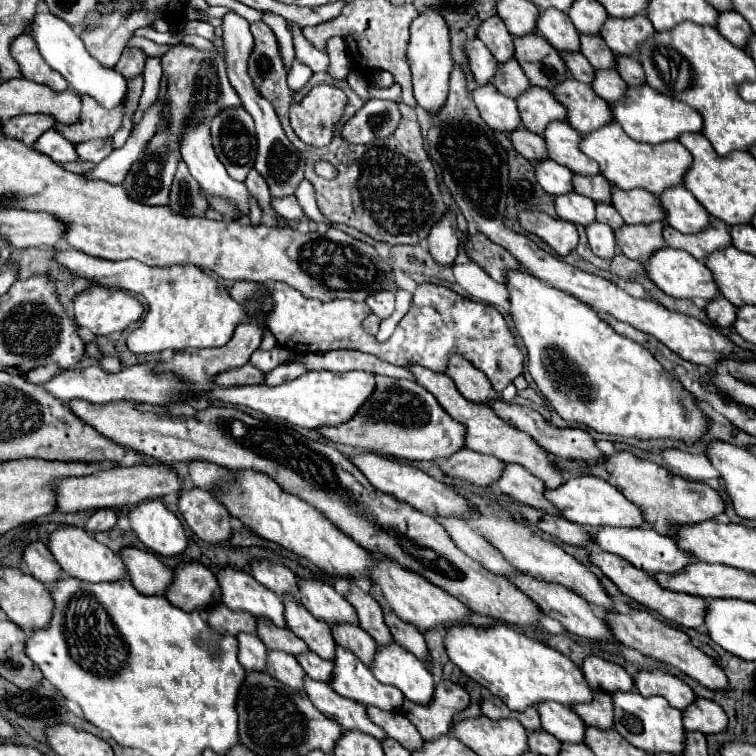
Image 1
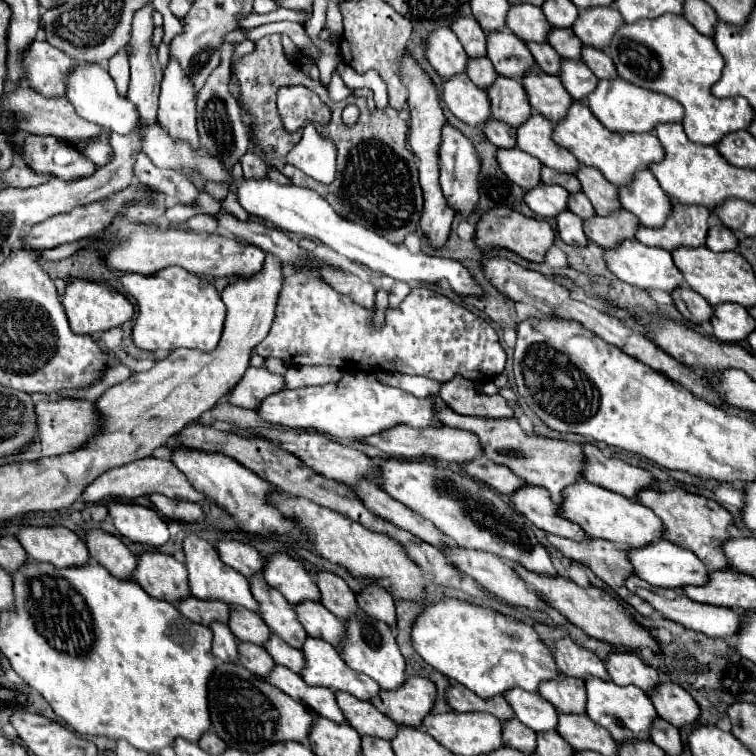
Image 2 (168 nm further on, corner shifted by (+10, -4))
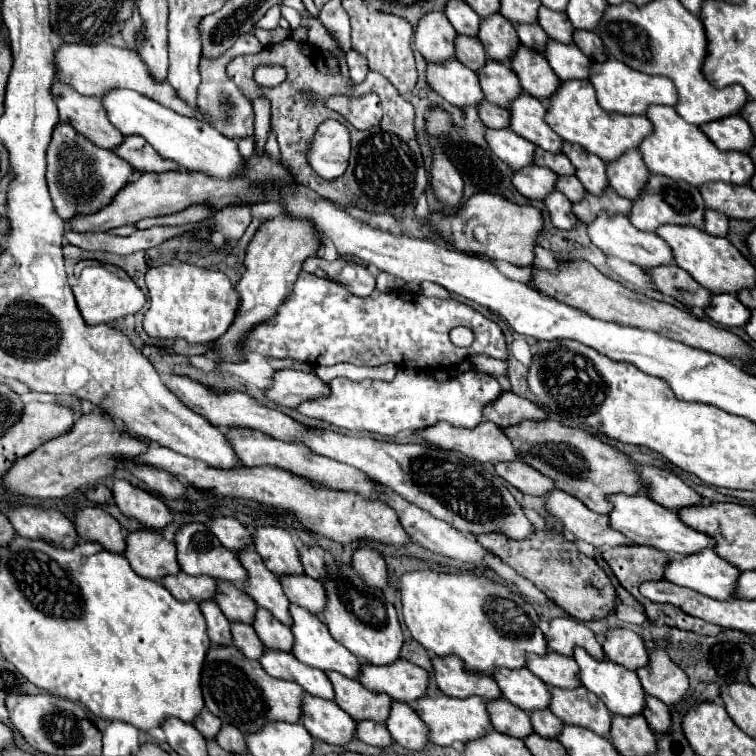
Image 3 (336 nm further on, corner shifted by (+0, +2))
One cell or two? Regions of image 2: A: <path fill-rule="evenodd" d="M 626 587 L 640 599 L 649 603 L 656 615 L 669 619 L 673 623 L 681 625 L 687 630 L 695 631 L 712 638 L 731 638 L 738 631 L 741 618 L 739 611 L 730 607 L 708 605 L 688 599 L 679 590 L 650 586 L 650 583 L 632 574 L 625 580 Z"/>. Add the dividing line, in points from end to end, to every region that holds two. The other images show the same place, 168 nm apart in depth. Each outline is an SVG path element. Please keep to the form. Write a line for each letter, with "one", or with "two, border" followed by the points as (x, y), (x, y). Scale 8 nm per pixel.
A: one

